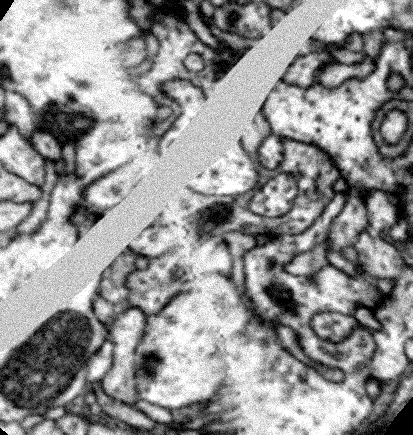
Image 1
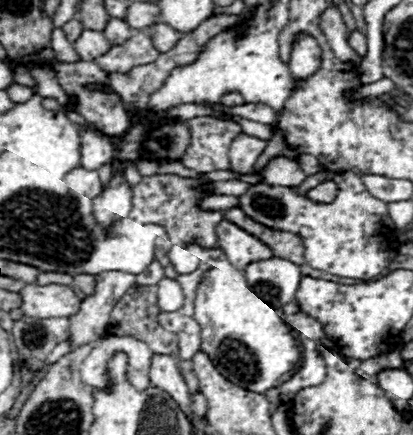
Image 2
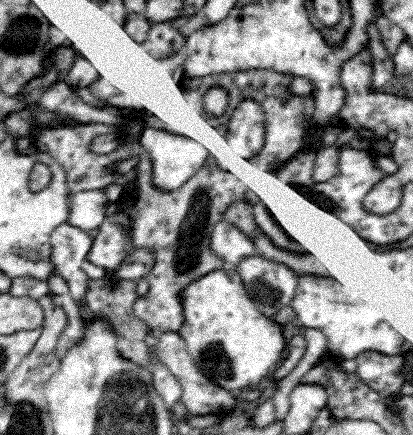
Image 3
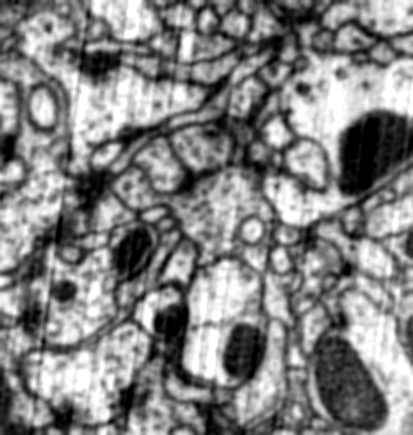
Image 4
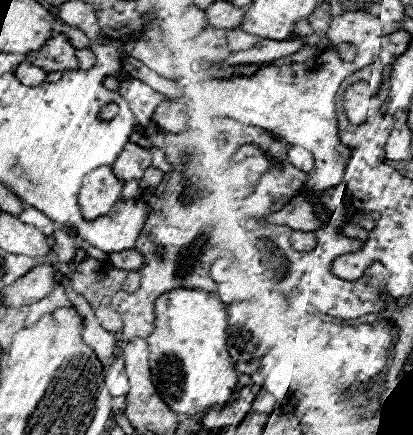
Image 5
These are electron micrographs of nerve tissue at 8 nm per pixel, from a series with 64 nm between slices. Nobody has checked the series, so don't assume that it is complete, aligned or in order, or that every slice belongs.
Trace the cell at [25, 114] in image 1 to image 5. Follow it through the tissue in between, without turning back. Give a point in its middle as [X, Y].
[8, 202]

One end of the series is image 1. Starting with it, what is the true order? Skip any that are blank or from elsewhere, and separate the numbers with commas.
1, 3, 5, 4, 2

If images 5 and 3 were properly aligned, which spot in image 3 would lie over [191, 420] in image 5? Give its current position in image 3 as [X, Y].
[253, 389]

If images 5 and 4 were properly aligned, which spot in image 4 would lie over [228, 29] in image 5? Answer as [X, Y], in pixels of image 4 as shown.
[175, 25]

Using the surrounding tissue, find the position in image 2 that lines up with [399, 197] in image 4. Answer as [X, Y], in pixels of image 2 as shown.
[35, 282]

